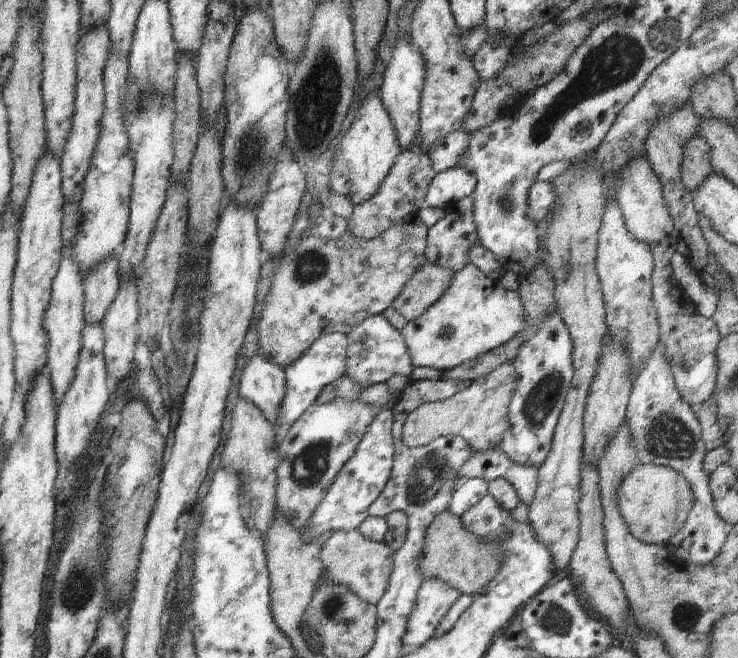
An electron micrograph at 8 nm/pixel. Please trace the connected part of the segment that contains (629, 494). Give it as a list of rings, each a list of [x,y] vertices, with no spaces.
[[[644,464],[627,473],[617,489],[616,501],[628,531],[637,540],[663,546],[683,526],[694,496],[682,474],[669,467]]]

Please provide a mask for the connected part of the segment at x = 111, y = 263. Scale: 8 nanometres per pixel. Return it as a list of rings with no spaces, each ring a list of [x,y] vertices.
[[[119,254],[112,255],[85,275],[86,302],[84,311],[87,323],[102,323],[114,305],[122,288]]]

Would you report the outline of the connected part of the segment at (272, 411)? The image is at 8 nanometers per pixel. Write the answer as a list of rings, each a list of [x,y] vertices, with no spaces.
[[[260,352],[249,360],[240,376],[239,396],[254,402],[274,427],[280,422],[287,391],[286,370]]]

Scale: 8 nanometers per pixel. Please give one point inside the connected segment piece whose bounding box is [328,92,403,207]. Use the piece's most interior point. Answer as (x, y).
(367, 152)

